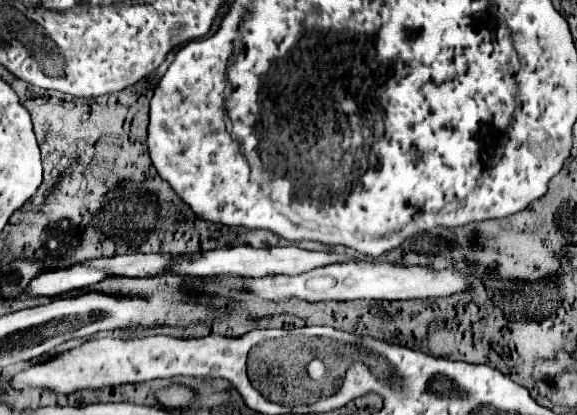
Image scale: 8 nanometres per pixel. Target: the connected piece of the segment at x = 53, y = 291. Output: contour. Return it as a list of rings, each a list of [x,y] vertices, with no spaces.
[[[74,267],[74,269],[64,269],[64,271],[52,271],[52,273],[42,273],[38,275],[30,287],[28,287],[28,297],[56,297],[64,295],[74,289],[82,289],[88,285],[94,285],[108,275],[98,269],[84,269],[84,267]]]

